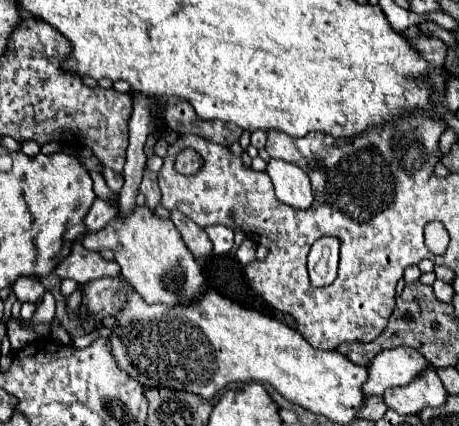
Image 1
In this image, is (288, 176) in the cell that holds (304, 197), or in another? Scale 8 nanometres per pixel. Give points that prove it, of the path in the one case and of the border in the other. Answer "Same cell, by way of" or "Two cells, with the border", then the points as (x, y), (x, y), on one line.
Same cell, by way of (302, 198)

